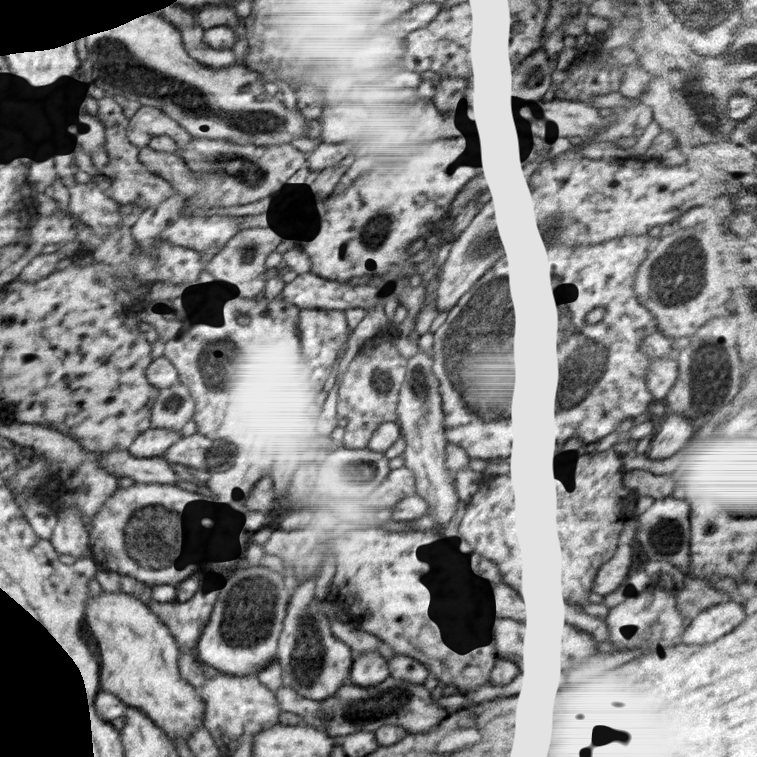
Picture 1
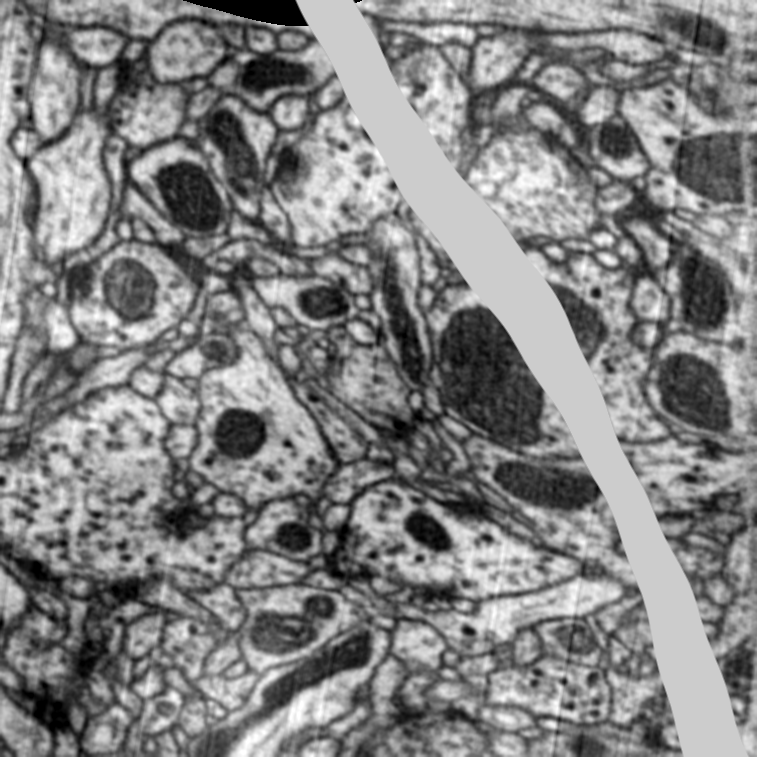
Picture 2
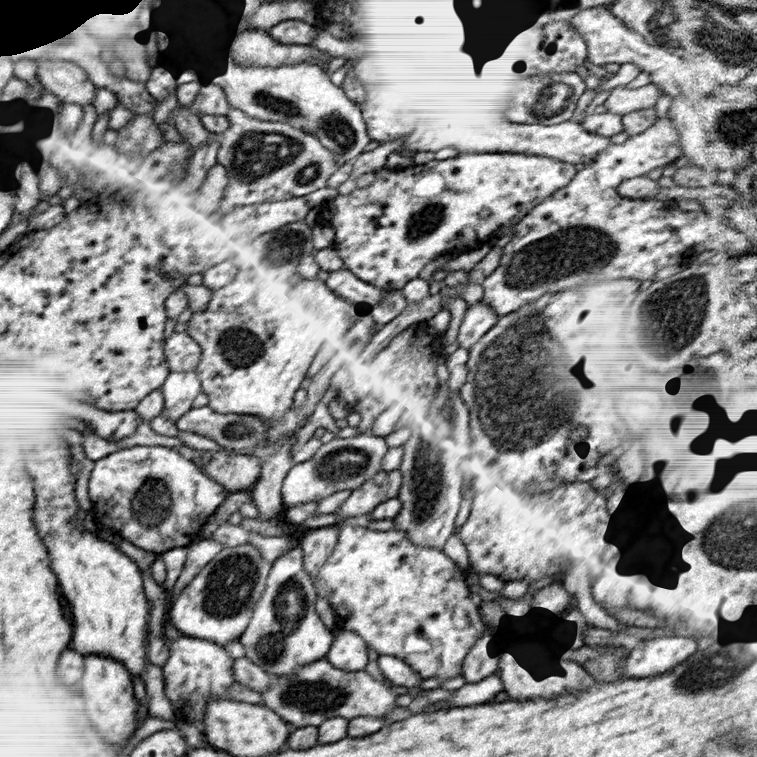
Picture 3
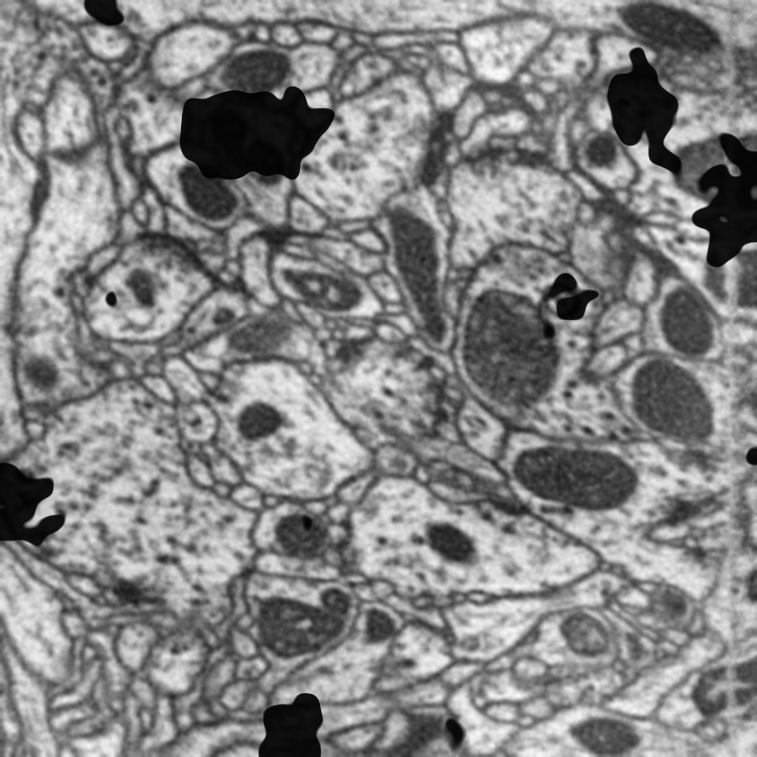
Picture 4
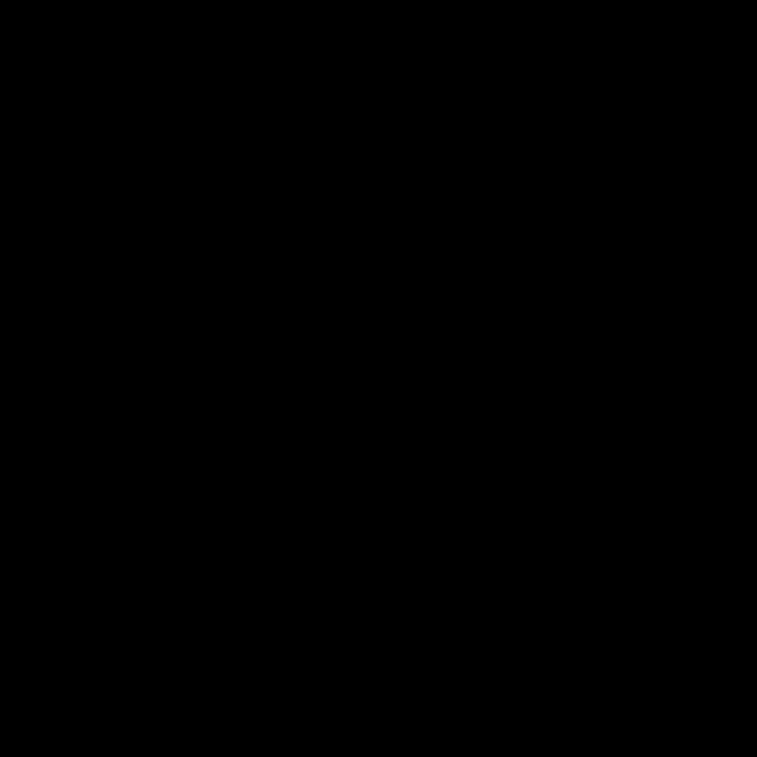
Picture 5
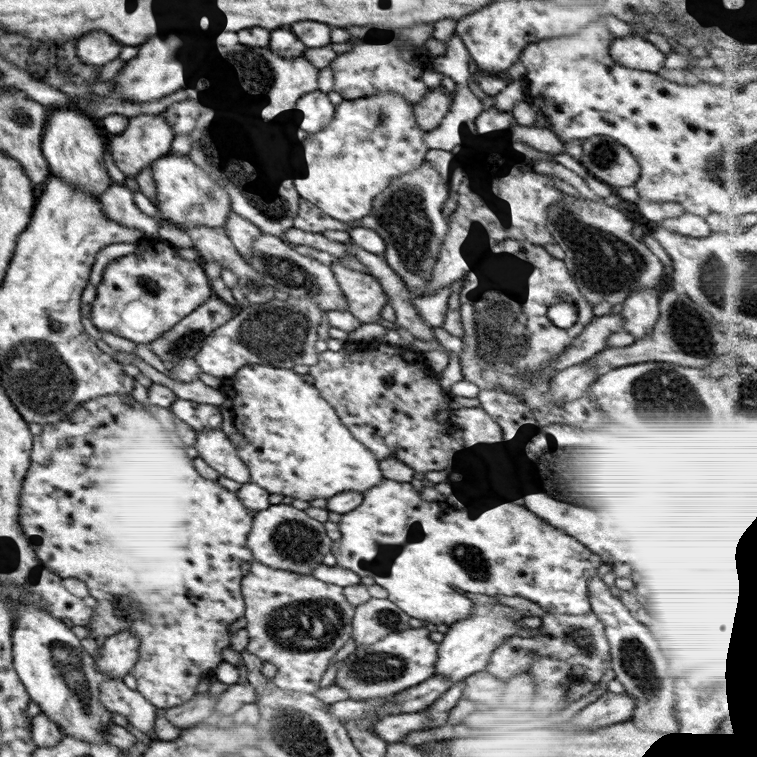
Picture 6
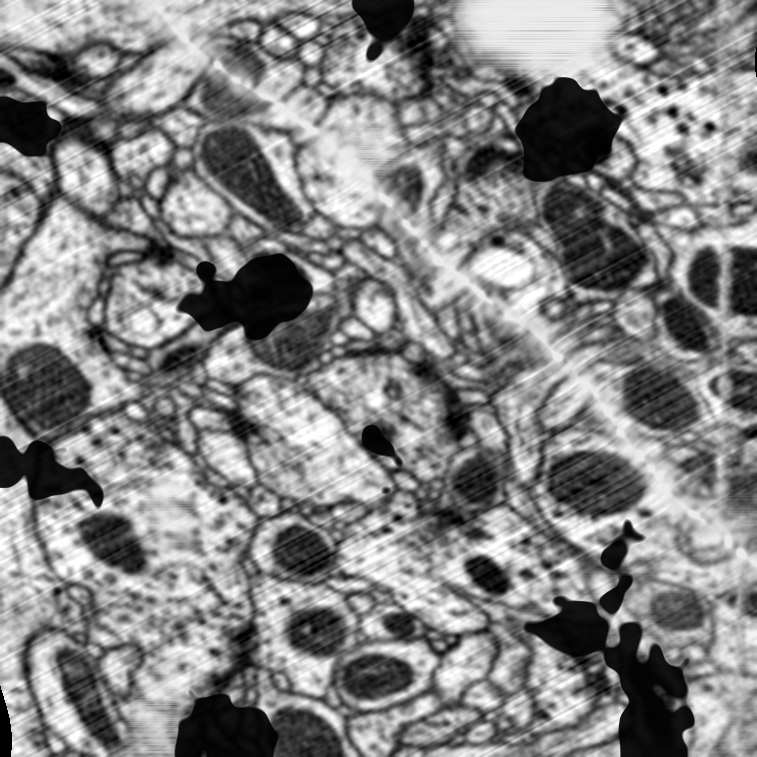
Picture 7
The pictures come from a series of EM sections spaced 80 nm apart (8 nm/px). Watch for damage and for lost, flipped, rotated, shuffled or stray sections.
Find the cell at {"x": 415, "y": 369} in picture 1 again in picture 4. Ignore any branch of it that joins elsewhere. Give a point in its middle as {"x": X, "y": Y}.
{"x": 417, "y": 254}

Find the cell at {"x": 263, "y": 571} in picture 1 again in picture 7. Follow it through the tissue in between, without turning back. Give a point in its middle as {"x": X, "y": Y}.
{"x": 190, "y": 207}

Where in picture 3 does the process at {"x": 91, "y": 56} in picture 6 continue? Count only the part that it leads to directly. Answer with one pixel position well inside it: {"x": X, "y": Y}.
{"x": 161, "y": 750}

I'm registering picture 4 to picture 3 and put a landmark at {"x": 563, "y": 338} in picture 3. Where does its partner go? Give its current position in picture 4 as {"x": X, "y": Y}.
{"x": 561, "y": 396}

